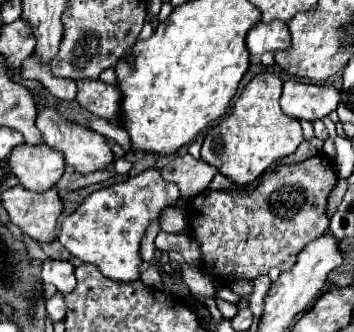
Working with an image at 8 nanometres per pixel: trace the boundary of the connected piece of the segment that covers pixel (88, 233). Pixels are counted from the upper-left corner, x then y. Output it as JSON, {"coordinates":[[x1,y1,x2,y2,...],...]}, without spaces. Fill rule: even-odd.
{"coordinates":[[148,168,136,178,90,194,72,216,66,216,58,240,82,262,96,264,106,278,136,282,140,280,140,240,144,230,152,218,156,218,160,210,172,204,178,196,180,192,176,184,166,182,158,168]]}

